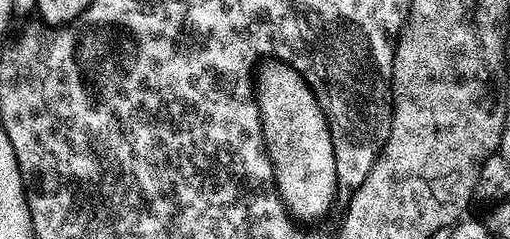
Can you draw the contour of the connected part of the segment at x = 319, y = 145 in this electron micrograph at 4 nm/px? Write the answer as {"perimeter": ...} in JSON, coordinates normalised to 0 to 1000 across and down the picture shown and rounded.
{"perimeter":[[[522,259],[504,314],[504,410],[516,510],[516,598],[535,690],[539,787],[565,879],[586,908],[637,887],[661,803],[657,628],[641,494],[610,364],[576,276]]]}

